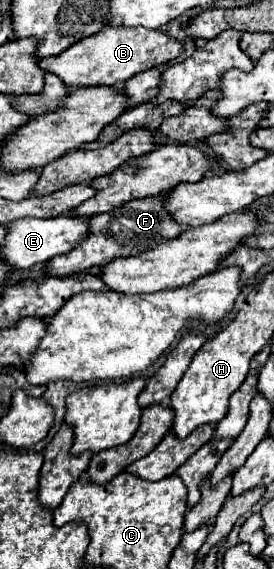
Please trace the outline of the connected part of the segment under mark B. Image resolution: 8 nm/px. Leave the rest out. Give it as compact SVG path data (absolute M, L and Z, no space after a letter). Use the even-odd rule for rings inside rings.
M108 24L104 30L100 30L100 34L92 34L92 38L70 46L68 50L64 50L64 54L44 58L42 68L60 76L68 86L114 86L118 82L130 80L138 72L174 60L180 52L182 42L178 42L164 30L148 30L142 26L126 28Z

